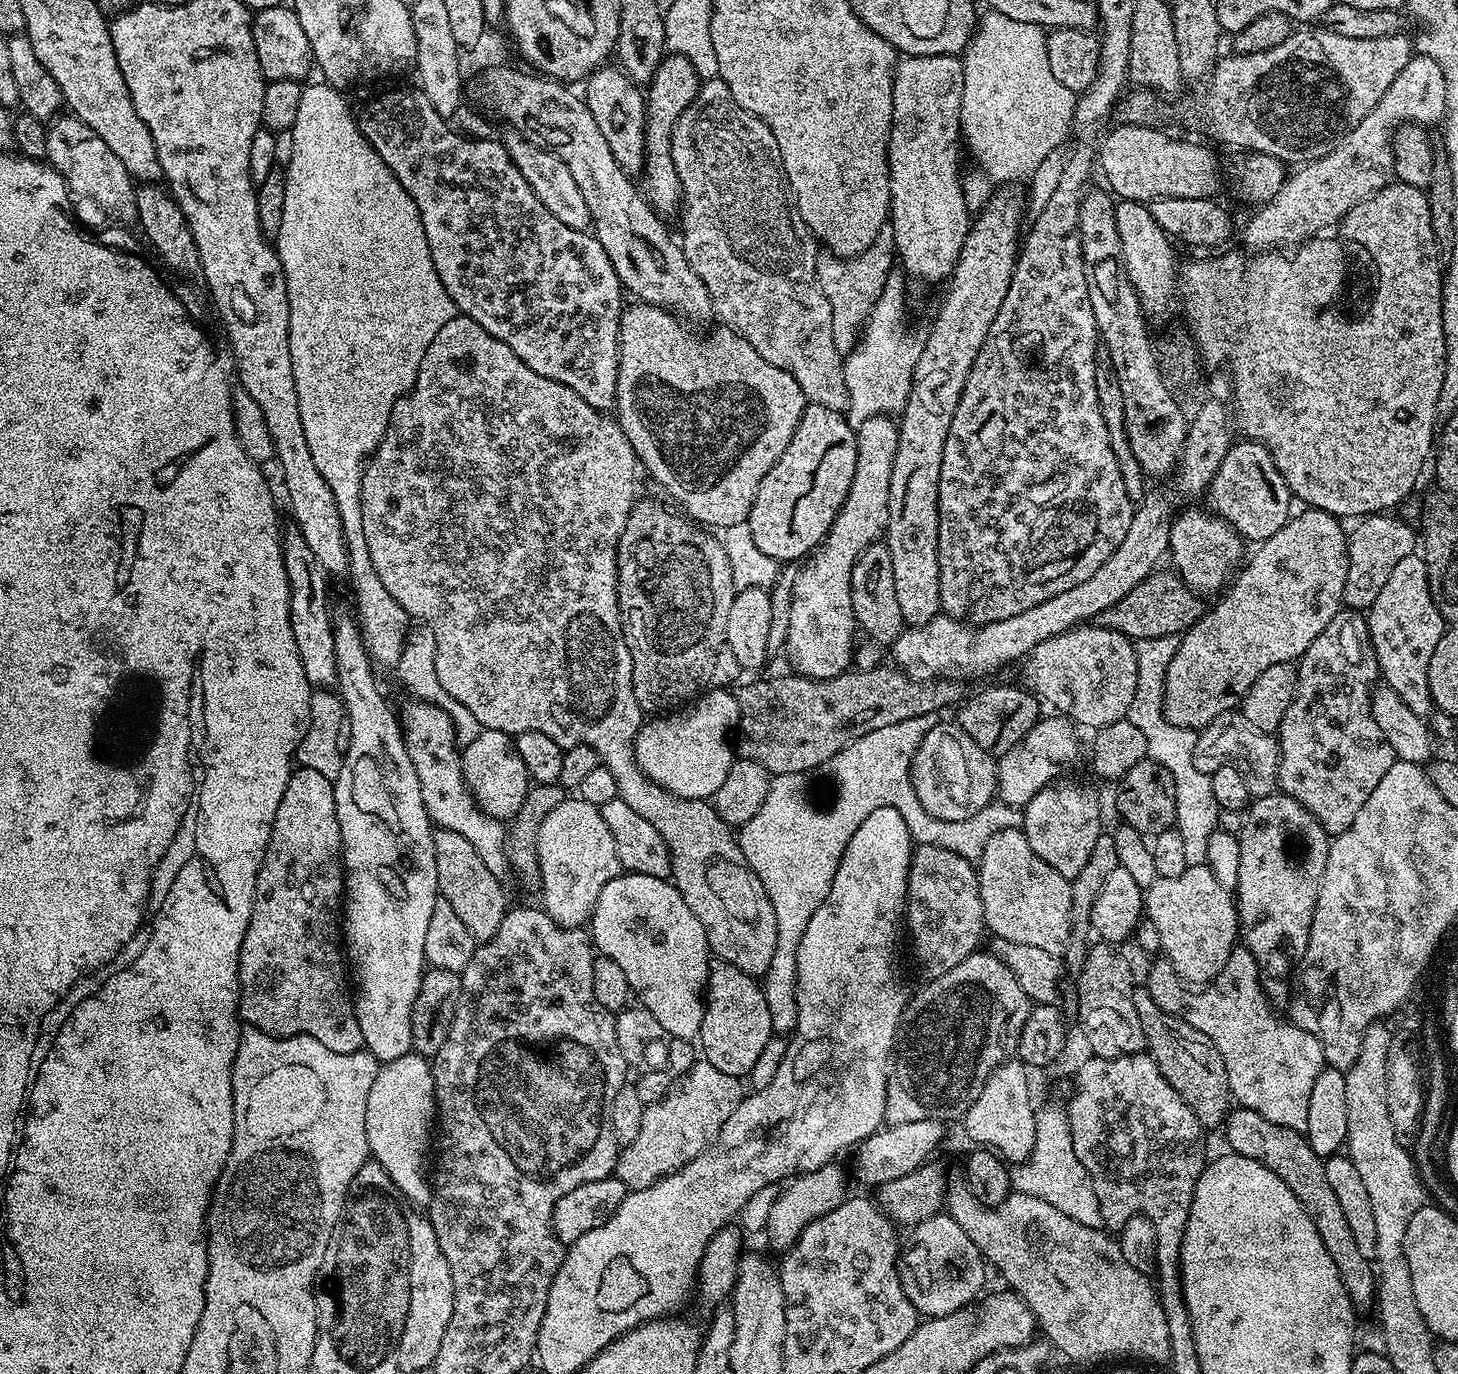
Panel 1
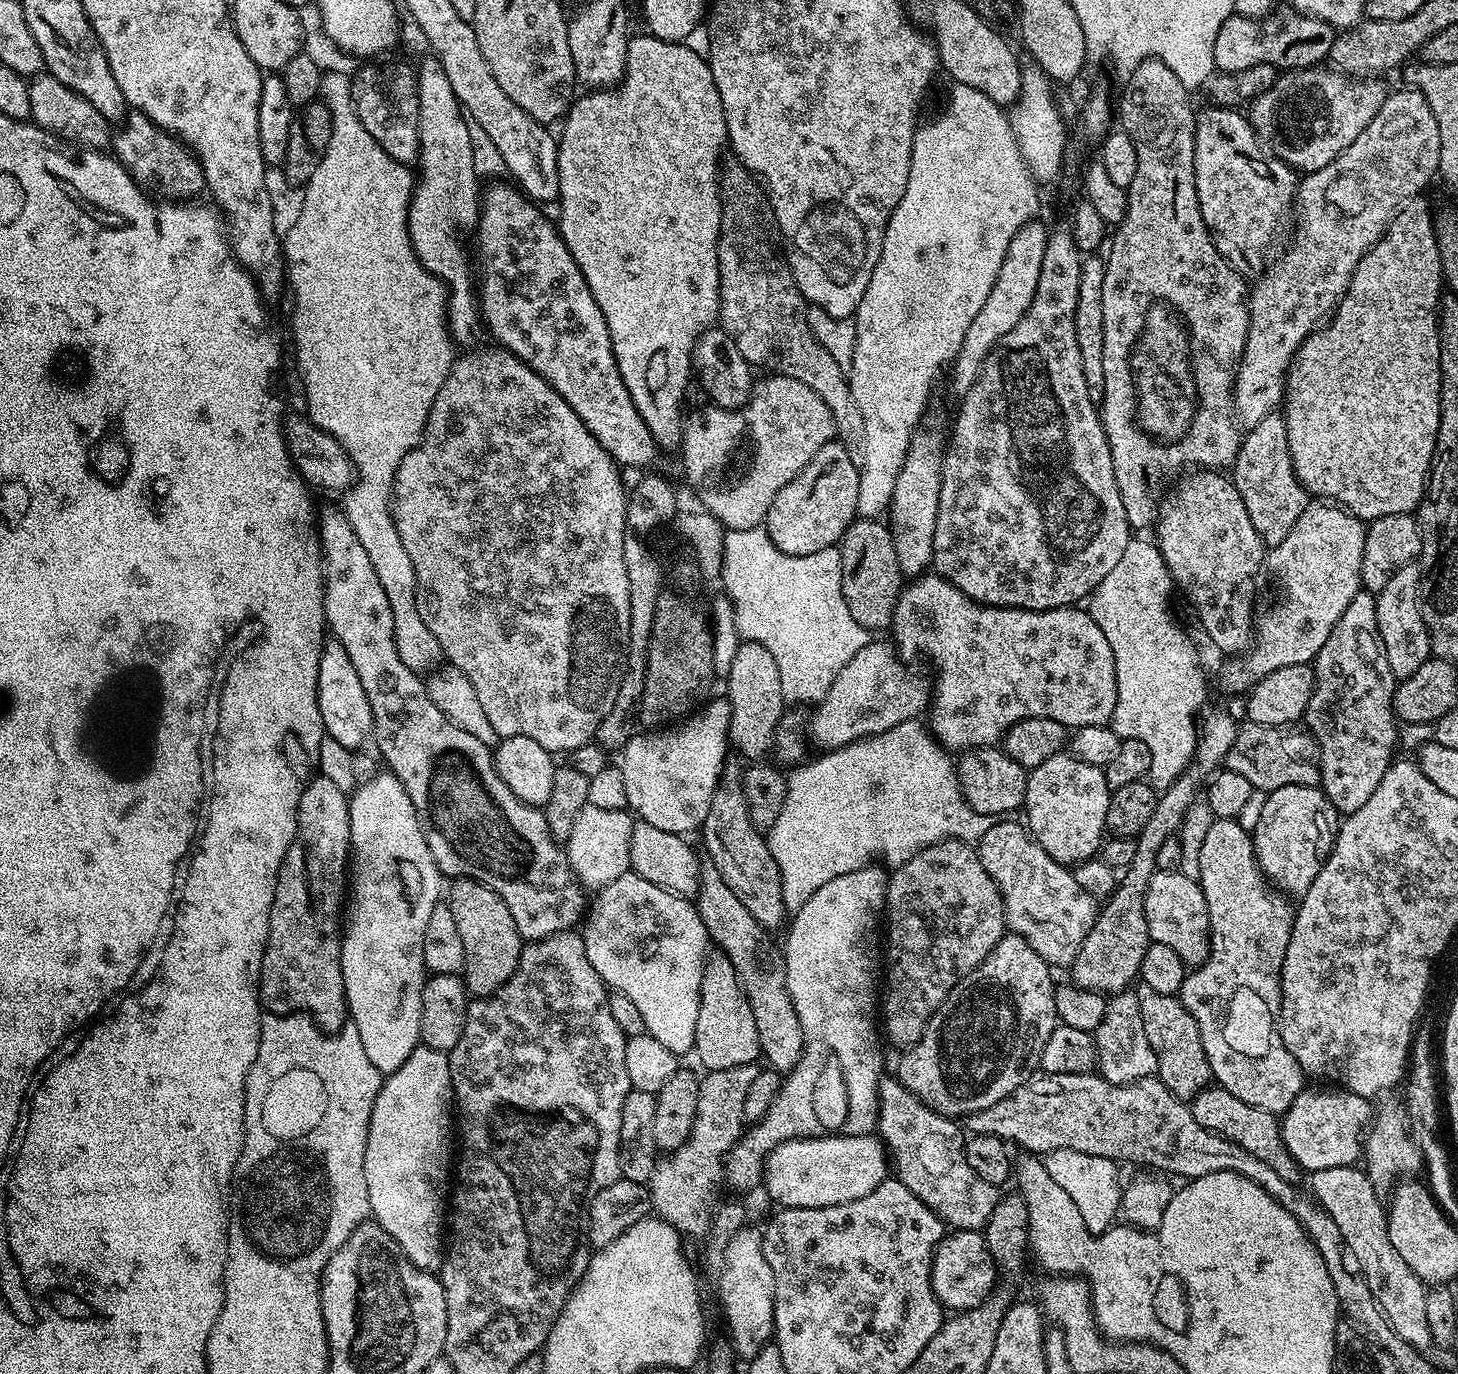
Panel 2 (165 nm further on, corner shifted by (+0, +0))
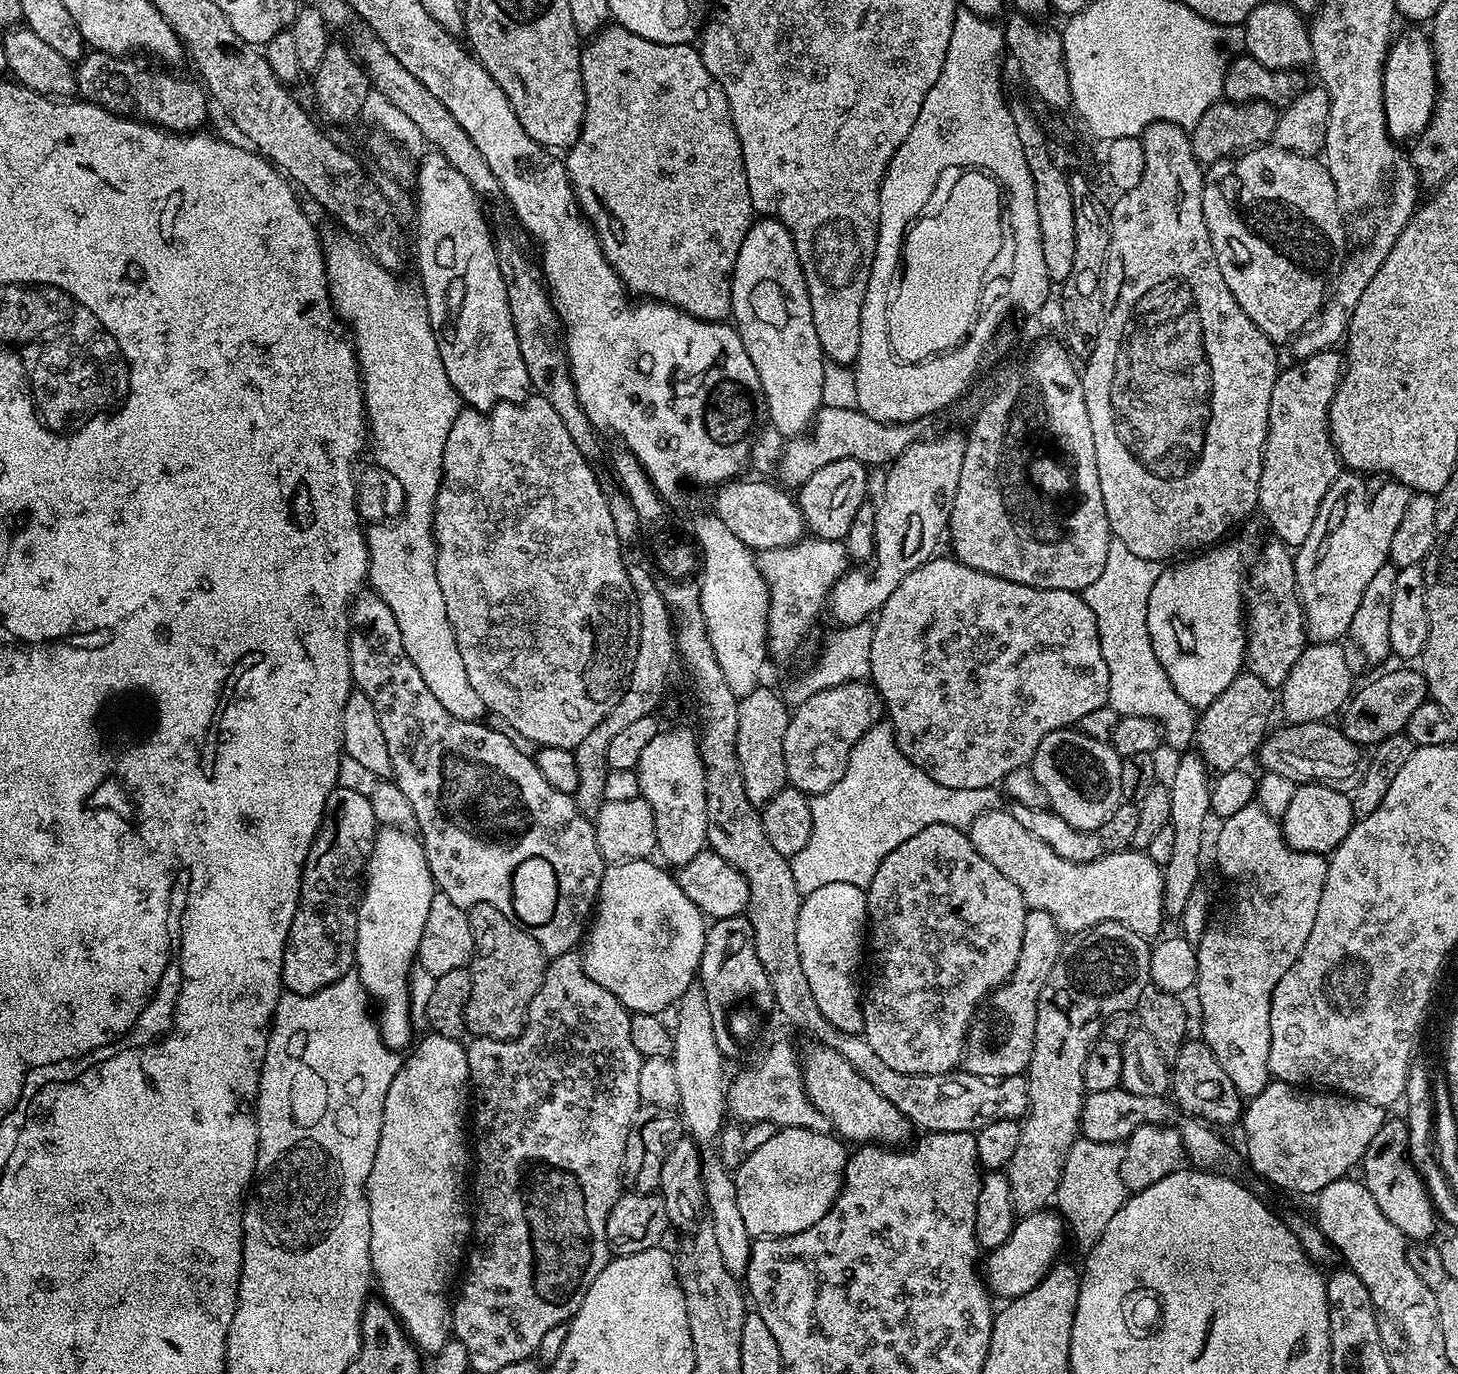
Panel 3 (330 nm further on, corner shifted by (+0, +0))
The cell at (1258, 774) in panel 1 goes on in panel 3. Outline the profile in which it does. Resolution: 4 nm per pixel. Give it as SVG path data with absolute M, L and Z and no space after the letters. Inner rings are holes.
M1306 722L1305 724L1285 723L1284 728L1269 731L1260 743L1258 757L1260 768L1265 772L1283 774L1296 785L1321 784L1339 792L1351 793L1362 778L1366 756L1361 745L1355 744L1339 727L1332 722Z

